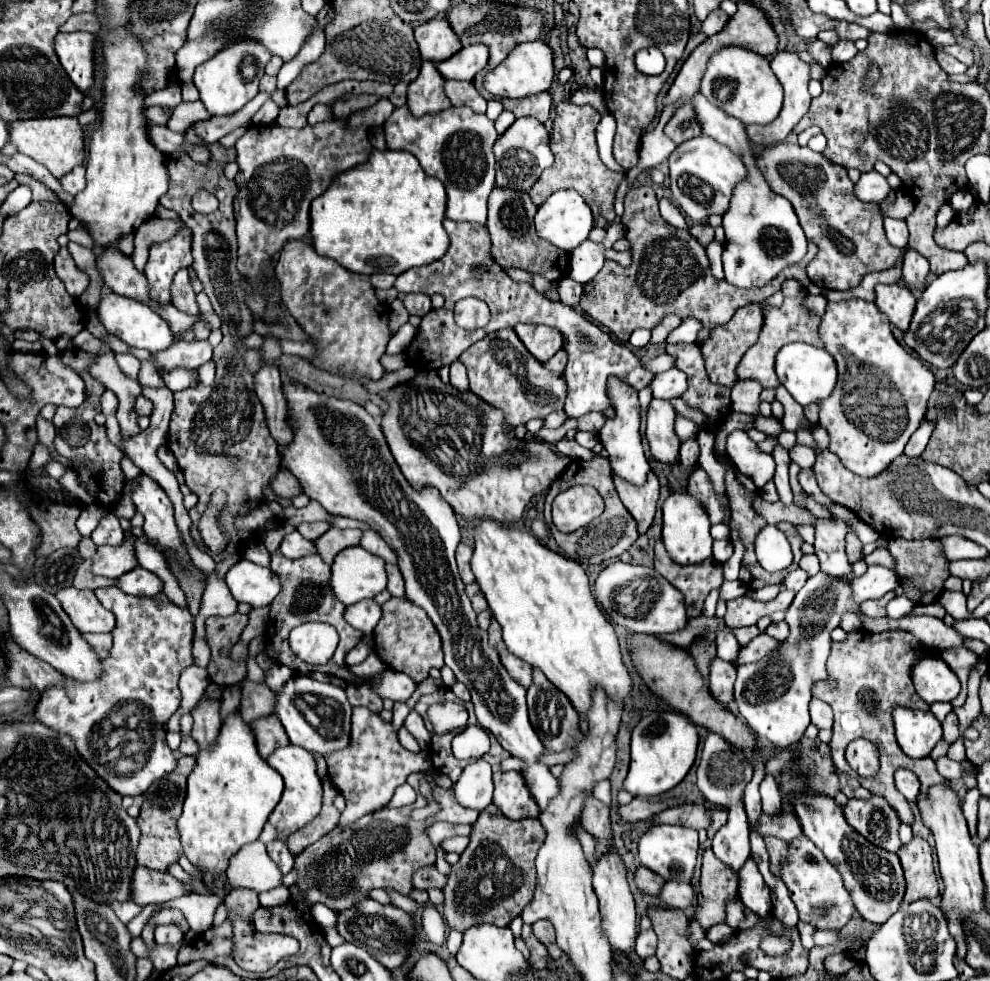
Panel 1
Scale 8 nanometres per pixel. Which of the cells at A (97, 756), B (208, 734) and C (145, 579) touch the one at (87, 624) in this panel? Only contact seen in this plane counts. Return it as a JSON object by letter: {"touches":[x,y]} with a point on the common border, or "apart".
{"A":{"touches":[108,608]},"B":"apart","C":"apart"}

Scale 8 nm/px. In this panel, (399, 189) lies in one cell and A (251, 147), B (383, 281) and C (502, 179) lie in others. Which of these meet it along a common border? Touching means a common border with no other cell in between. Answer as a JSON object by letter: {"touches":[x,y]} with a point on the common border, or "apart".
{"A":{"touches":[329,184]},"B":{"touches":[385,273]},"C":"apart"}

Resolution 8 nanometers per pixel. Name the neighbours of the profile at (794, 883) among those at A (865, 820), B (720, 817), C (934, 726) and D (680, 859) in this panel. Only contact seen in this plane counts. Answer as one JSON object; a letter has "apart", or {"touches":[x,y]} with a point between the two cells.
{"A":"apart","B":"apart","C":"apart","D":"apart"}

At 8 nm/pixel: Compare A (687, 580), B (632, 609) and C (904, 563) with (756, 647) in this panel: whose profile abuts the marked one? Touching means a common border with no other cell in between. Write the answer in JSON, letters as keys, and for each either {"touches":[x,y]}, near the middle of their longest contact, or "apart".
{"A":"apart","B":"apart","C":"apart"}

